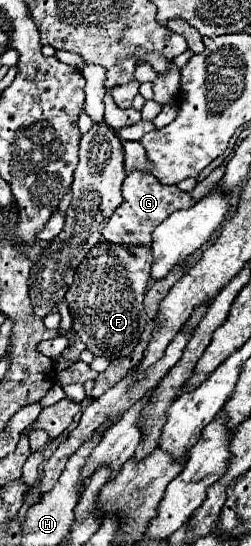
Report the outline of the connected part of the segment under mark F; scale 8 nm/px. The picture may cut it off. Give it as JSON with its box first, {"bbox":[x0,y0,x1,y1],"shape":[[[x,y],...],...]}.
{"bbox":[66,242,152,358],"shape":[[[98,242],[80,262],[74,282],[66,292],[66,304],[72,314],[72,328],[94,356],[120,358],[130,356],[140,334],[146,328],[144,296],[150,282],[152,252],[148,246],[126,246]]]}

